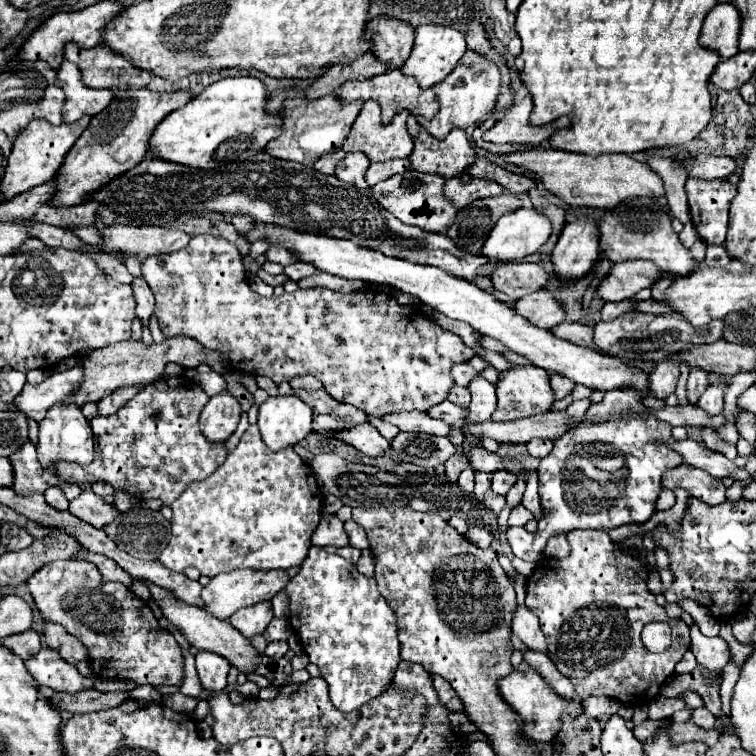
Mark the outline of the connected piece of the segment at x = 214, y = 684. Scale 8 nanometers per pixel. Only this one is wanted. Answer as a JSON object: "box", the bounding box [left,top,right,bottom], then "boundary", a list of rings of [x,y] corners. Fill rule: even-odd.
{"box":[197,652,229,692],"boundary":[[[197,652],[197,674],[201,680],[203,690],[219,692],[227,686],[227,674],[229,674],[229,662],[219,658],[219,654],[213,652]]]}

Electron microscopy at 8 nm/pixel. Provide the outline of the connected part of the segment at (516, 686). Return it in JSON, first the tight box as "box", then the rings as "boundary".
{"box":[499,668,583,742],"boundary":[[[529,668],[527,672],[515,670],[511,676],[499,680],[499,690],[501,690],[505,702],[515,712],[519,712],[519,716],[523,716],[523,720],[525,720],[523,732],[525,732],[525,736],[529,736],[535,742],[551,742],[557,736],[557,732],[561,730],[561,718],[563,716],[575,718],[575,716],[583,714],[581,698],[573,698],[573,700],[565,698],[563,700],[563,696],[555,694],[551,690],[551,686],[547,686],[545,680],[539,676],[539,672],[535,672],[533,668]]]}

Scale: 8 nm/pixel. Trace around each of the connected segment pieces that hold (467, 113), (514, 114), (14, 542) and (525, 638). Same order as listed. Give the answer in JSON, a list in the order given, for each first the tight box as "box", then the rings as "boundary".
[{"box":[425,50,501,140],"boundary":[[[467,50],[463,54],[463,60],[459,60],[459,64],[455,66],[455,72],[451,72],[451,76],[447,76],[447,80],[443,80],[443,84],[437,84],[433,88],[433,92],[437,94],[437,100],[439,100],[439,112],[435,114],[433,120],[425,122],[425,130],[433,138],[443,140],[443,136],[447,136],[453,128],[465,130],[465,128],[477,124],[495,108],[499,86],[501,86],[499,68],[493,62],[489,62],[487,58],[483,58],[481,54]]]},{"box":[483,96,569,146],"boundary":[[[525,96],[519,104],[511,106],[507,114],[483,134],[483,140],[495,144],[529,144],[537,146],[543,144],[555,130],[569,128],[569,118],[559,118],[547,126],[531,126],[529,114],[533,110],[531,96]]]},{"box":[7,532,33,552],"boundary":[[[19,532],[19,536],[15,536],[15,538],[11,538],[9,540],[9,544],[7,544],[7,550],[9,552],[17,552],[17,550],[23,550],[23,548],[27,548],[29,544],[33,542],[33,538],[27,534],[27,532]]]},{"box":[511,606,547,652],"boundary":[[[515,606],[513,612],[513,622],[511,622],[513,634],[517,634],[521,638],[521,642],[535,650],[535,652],[547,652],[547,644],[545,644],[545,636],[539,628],[539,620],[537,616],[527,608],[527,606]]]}]

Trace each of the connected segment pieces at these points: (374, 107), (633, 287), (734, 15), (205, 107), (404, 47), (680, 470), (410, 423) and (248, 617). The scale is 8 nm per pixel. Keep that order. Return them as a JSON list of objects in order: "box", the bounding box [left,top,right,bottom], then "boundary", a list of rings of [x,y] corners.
[{"box":[343,100,413,162],"boundary":[[[373,100],[365,102],[357,120],[351,126],[351,132],[343,144],[345,152],[363,152],[371,162],[385,162],[385,160],[393,160],[393,158],[409,158],[409,154],[413,152],[413,140],[407,132],[407,116],[409,112],[401,112],[399,116],[395,116],[395,120],[391,124],[387,124],[387,128],[383,128],[381,124],[381,112],[379,112],[379,104],[375,104]]]},{"box":[597,260,659,302],"boundary":[[[649,260],[617,262],[601,280],[597,296],[605,302],[621,302],[633,298],[643,288],[651,288],[659,276],[659,268]]]},{"box":[699,4,741,60],"boundary":[[[717,4],[705,18],[703,30],[699,36],[699,44],[703,48],[711,48],[721,56],[721,60],[727,60],[729,56],[735,56],[739,52],[737,38],[741,28],[741,16],[733,4]]]},{"box":[149,76,279,170],"boundary":[[[251,76],[223,78],[207,86],[183,108],[165,116],[151,134],[149,152],[173,164],[211,170],[229,162],[247,160],[279,136],[279,116],[265,110],[265,84]]]},{"box":[363,20,415,70],"boundary":[[[371,20],[363,38],[371,44],[369,52],[379,62],[385,62],[389,70],[395,70],[411,54],[415,30],[401,20]]]},{"box":[661,464,725,504],"boundary":[[[687,464],[667,470],[661,478],[661,486],[667,490],[683,488],[689,492],[689,496],[699,498],[705,504],[721,504],[725,500],[725,486],[719,478],[713,478],[707,472],[695,470]]]},{"box":[381,412,451,436],"boundary":[[[391,412],[381,416],[381,420],[397,426],[403,432],[419,432],[419,434],[431,434],[431,436],[447,436],[451,430],[449,424],[443,424],[443,420],[431,420],[425,412]]]},{"box":[229,602,273,638],"boundary":[[[261,602],[255,606],[247,606],[241,608],[239,612],[235,612],[229,622],[245,636],[245,638],[253,638],[255,634],[263,634],[265,628],[269,626],[269,622],[273,620],[273,608],[271,602]]]}]

